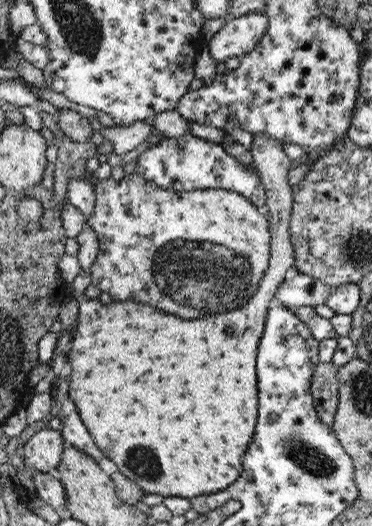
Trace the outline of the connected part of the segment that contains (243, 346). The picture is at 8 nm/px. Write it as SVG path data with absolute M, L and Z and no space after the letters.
M267 134L253 135L251 155L256 166L259 177L267 189L267 204L265 213L270 224L271 231L271 258L270 266L267 268L266 274L263 276L262 282L259 284L259 290L252 296L251 300L242 304L240 307L231 311L223 311L216 316L208 316L208 318L200 318L200 320L182 320L176 316L166 316L158 310L154 310L152 305L140 304L134 301L111 301L103 304L99 299L90 299L86 297L86 288L91 283L91 272L89 269L81 269L73 280L74 298L78 302L78 328L72 336L72 350L70 350L70 360L72 360L72 380L70 380L70 396L72 402L76 404L76 410L84 422L84 426L88 428L90 436L94 438L96 446L106 452L112 462L116 462L118 470L126 478L132 480L144 494L160 494L165 497L175 496L192 500L194 497L202 495L216 494L230 487L240 478L242 472L242 464L240 458L244 456L252 436L254 436L254 426L256 426L256 416L258 416L258 390L256 390L256 350L260 344L263 330L265 327L267 312L270 310L275 299L275 293L282 286L284 275L288 272L288 268L295 264L295 251L290 233L291 208L294 199L294 192L291 184L288 182L288 173L291 169L291 159L283 150L283 142L269 137Z

